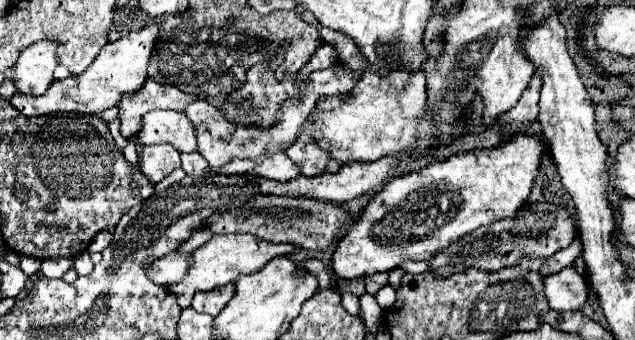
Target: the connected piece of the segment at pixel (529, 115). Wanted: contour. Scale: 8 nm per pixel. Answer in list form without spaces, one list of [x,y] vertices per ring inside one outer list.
[[[536,72],[528,84],[528,88],[524,90],[522,98],[518,100],[518,104],[508,110],[506,114],[500,116],[498,124],[504,128],[504,126],[514,126],[514,128],[520,128],[520,126],[526,126],[530,122],[534,122],[538,118],[538,94],[540,94],[540,72]]]

